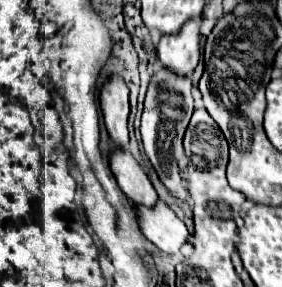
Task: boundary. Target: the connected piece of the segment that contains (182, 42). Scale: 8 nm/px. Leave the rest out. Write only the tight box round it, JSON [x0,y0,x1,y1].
[157,16,203,76]

